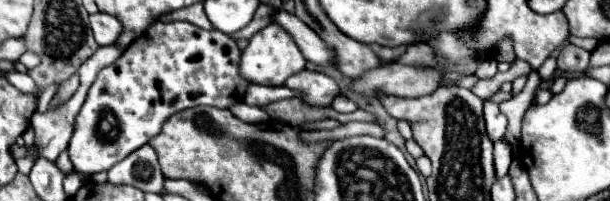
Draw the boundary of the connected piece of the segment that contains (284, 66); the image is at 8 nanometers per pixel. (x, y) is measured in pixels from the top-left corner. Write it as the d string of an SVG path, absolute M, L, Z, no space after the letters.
M277 24L265 26L249 40L247 48L241 54L241 64L239 64L239 72L247 82L263 86L283 86L289 76L297 74L303 68L305 68L305 58L301 50L293 42L293 38Z

